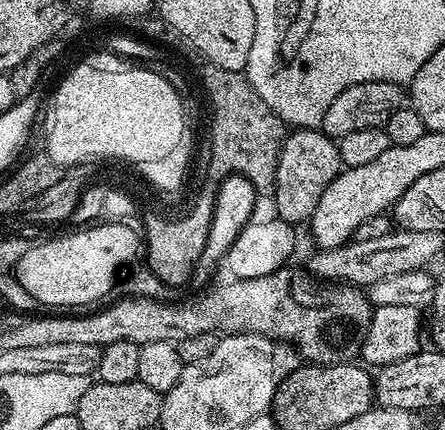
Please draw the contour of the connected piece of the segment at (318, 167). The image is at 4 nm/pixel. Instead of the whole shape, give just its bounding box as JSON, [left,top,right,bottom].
[275,128,342,226]

